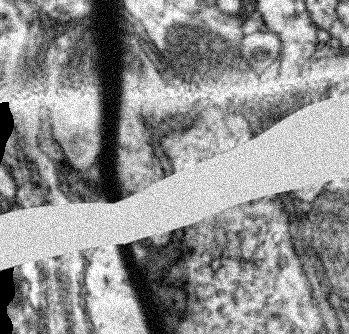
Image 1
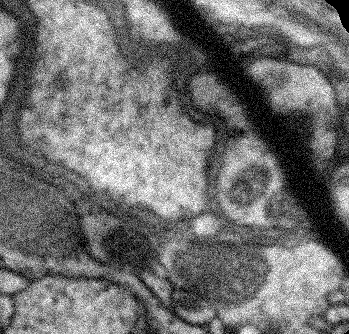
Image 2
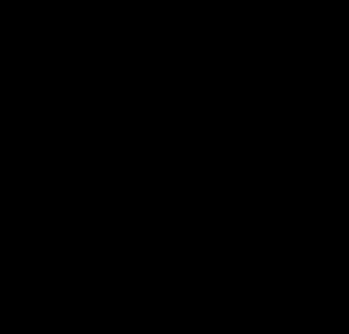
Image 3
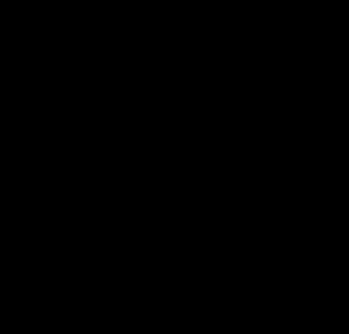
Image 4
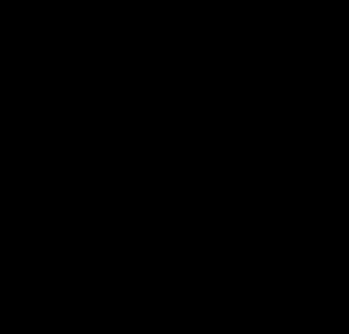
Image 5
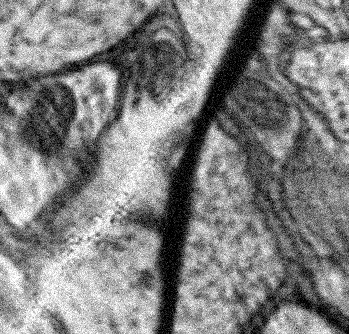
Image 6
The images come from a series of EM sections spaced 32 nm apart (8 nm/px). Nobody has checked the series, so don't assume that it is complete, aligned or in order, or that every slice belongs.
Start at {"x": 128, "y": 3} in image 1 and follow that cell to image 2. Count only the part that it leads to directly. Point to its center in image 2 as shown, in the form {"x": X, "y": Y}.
{"x": 284, "y": 292}

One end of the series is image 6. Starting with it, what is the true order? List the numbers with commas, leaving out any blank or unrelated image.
6, 2, 1

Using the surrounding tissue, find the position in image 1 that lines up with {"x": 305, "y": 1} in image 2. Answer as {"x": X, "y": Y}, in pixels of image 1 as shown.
{"x": 21, "y": 185}

